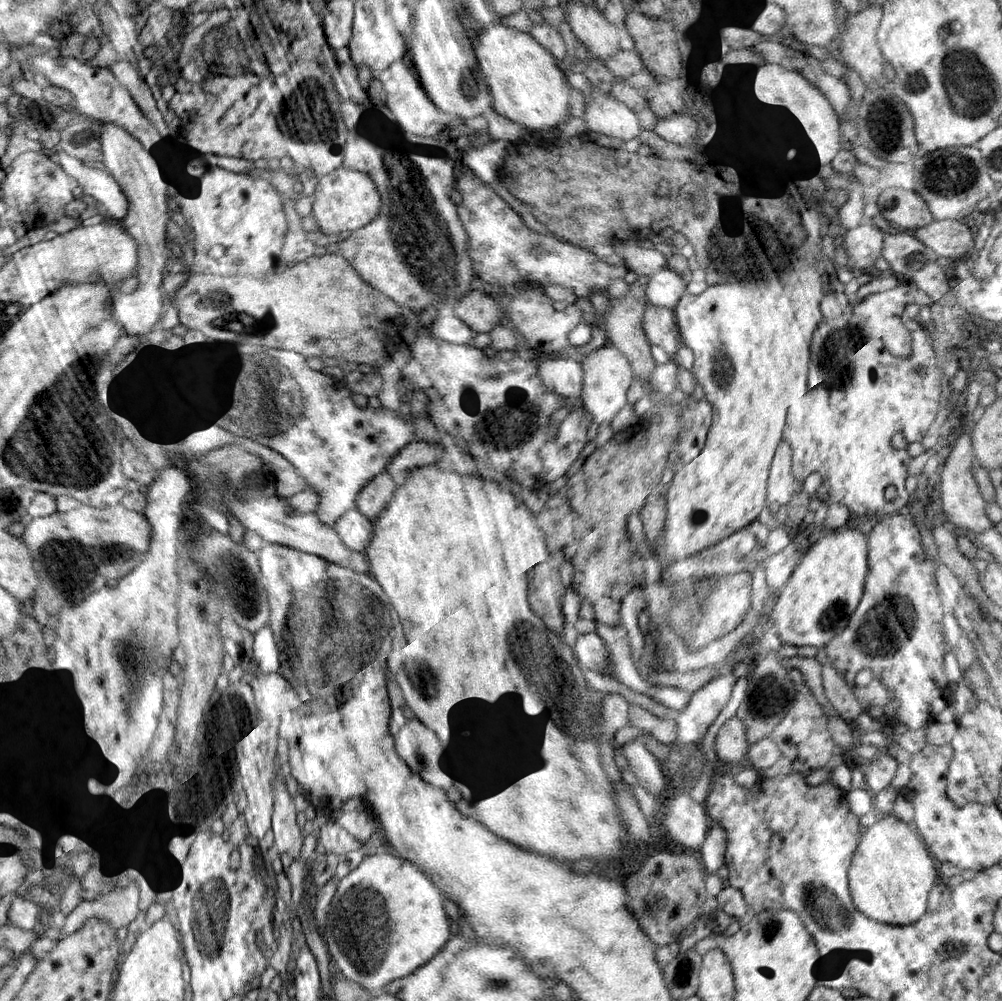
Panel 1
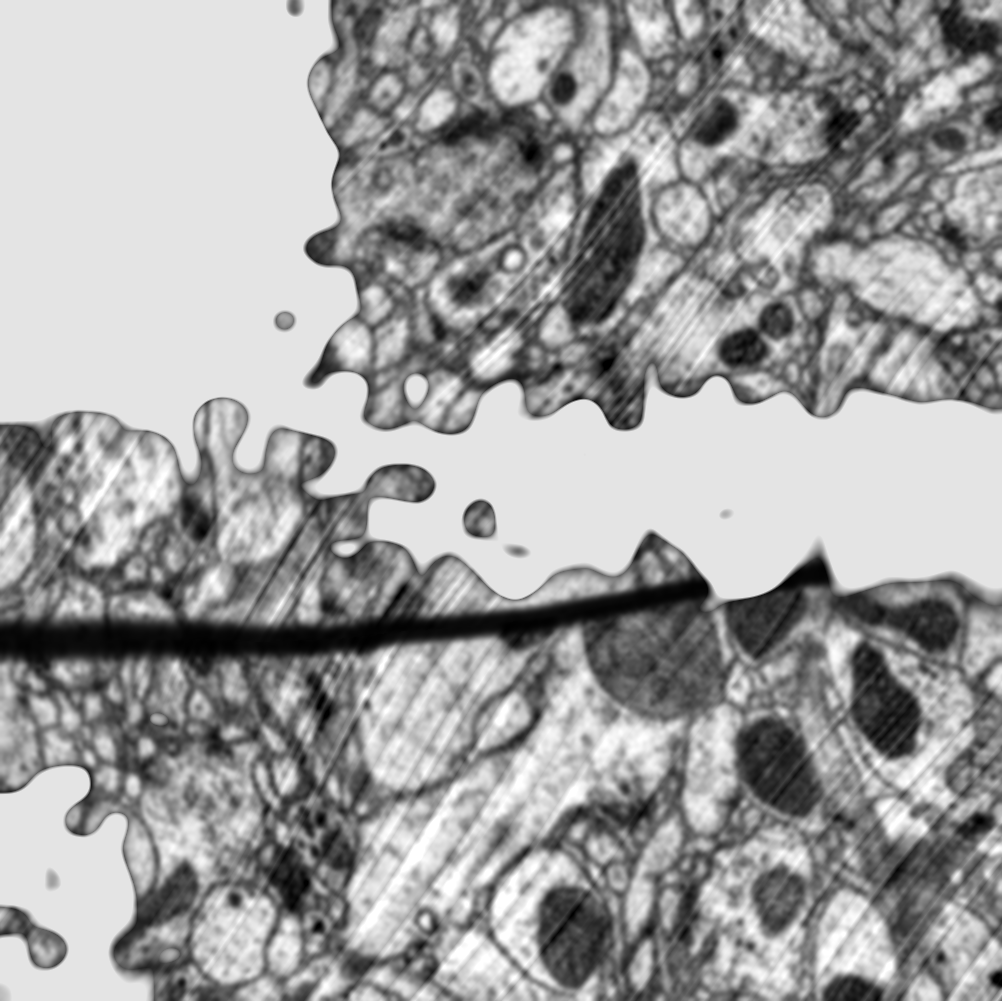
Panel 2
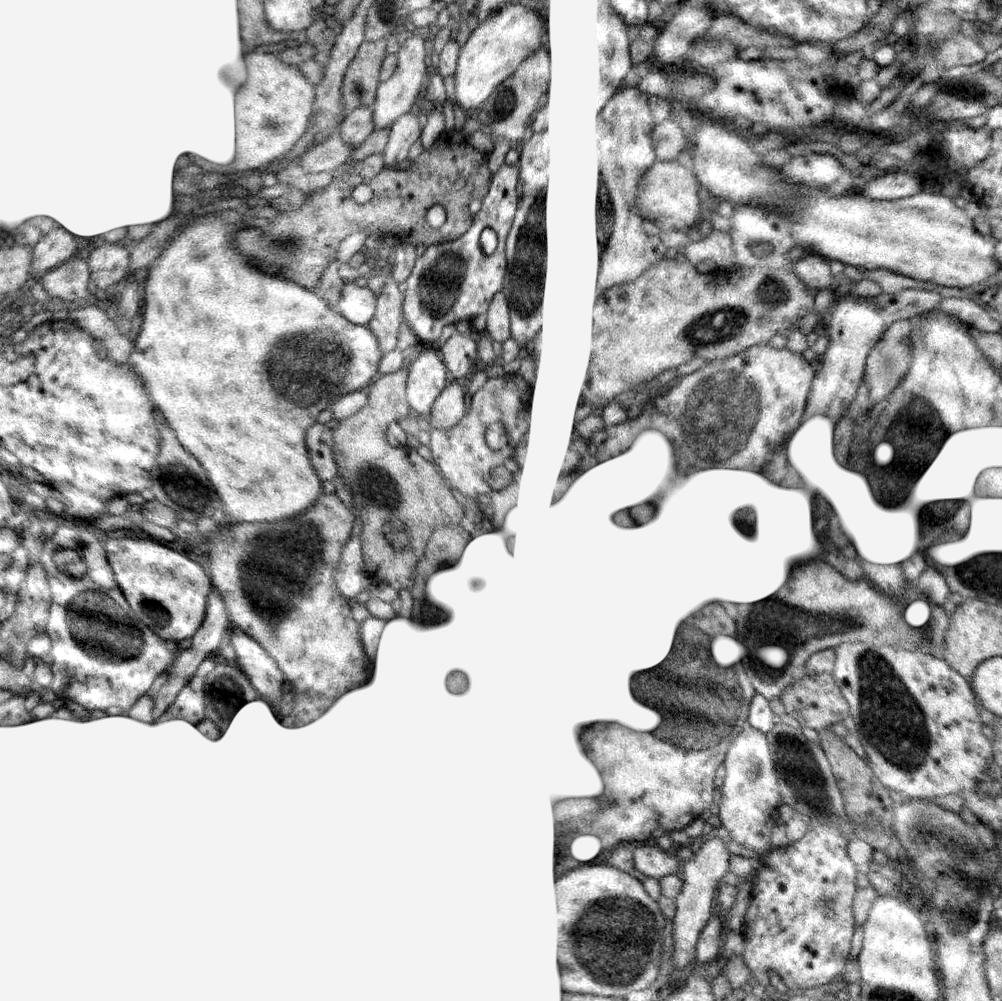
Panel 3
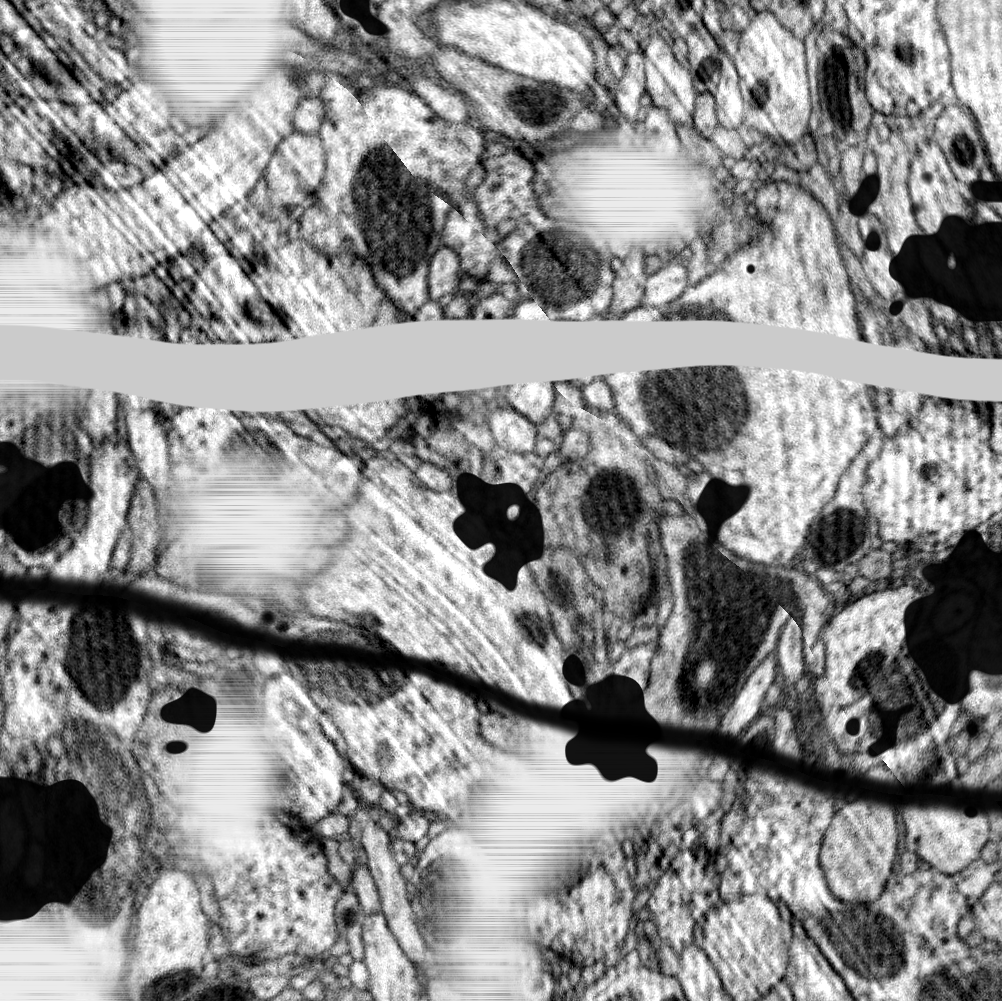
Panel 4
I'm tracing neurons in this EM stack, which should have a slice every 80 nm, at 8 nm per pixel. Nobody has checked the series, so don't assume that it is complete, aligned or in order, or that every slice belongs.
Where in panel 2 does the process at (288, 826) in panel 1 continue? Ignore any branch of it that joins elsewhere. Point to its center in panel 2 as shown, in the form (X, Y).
(663, 852)

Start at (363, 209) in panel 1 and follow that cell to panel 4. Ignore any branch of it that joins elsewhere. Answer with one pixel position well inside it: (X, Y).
(291, 173)

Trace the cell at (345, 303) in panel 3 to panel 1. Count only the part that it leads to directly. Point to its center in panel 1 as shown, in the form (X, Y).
(666, 287)

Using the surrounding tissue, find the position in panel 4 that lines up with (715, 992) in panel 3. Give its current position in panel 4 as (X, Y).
(369, 957)

